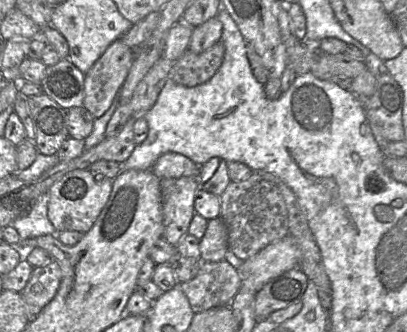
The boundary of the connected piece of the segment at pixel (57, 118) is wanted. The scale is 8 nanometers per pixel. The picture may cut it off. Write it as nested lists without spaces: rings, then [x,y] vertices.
[[[47,94],[27,98],[29,114],[35,127],[35,145],[38,153],[54,155],[70,137],[68,110],[61,107]]]

